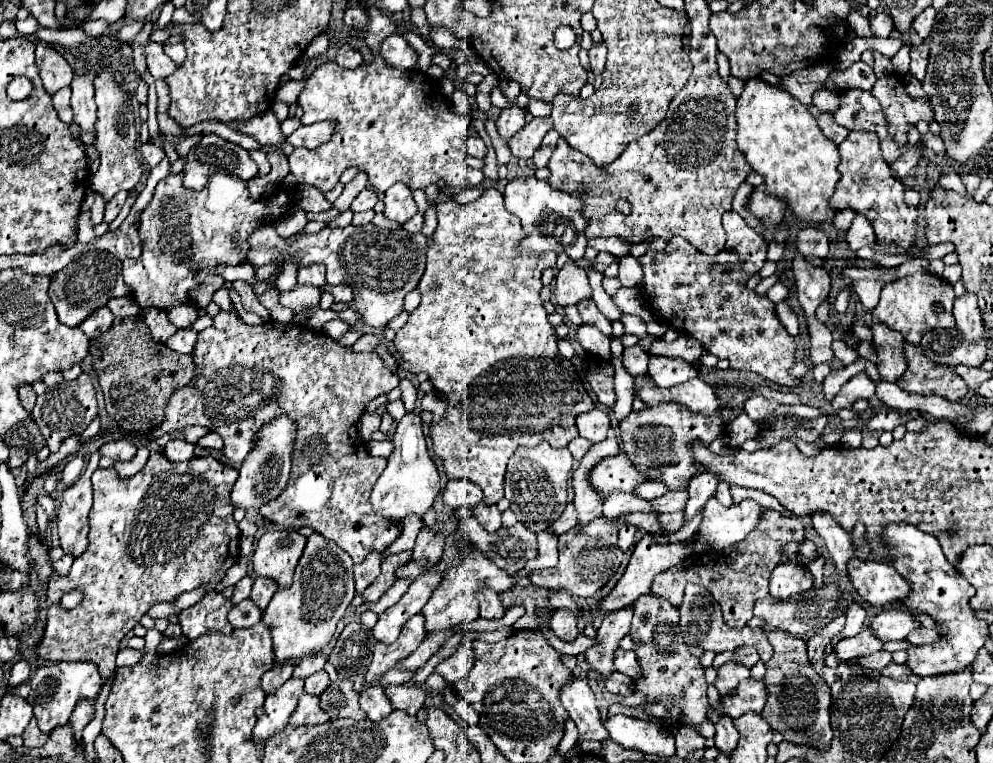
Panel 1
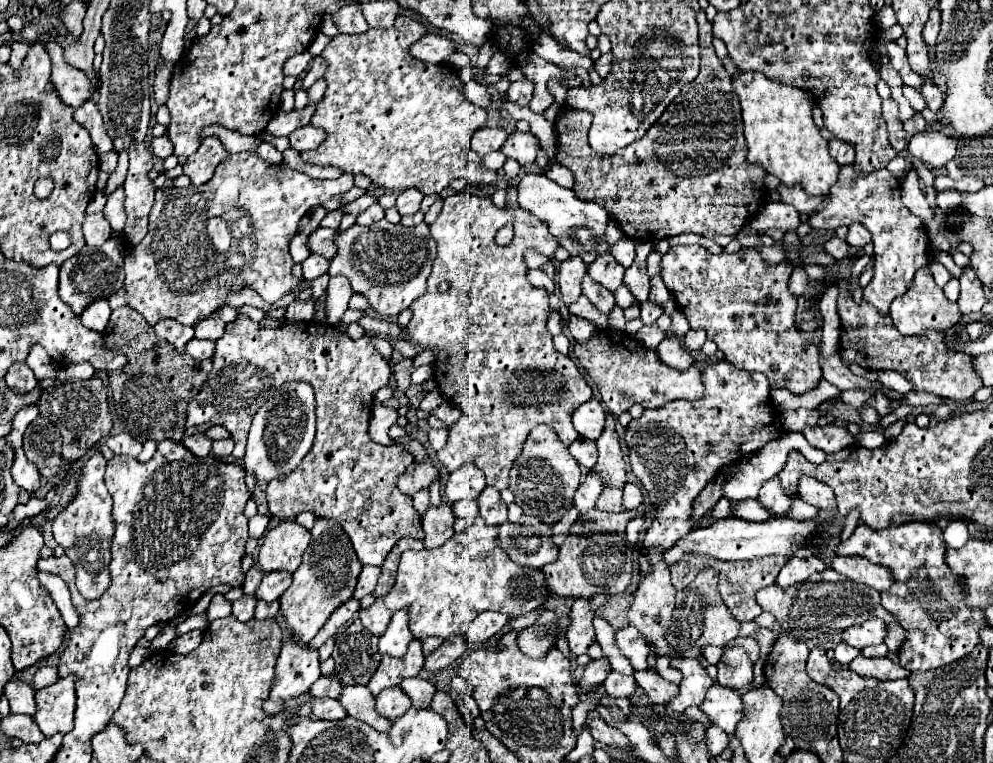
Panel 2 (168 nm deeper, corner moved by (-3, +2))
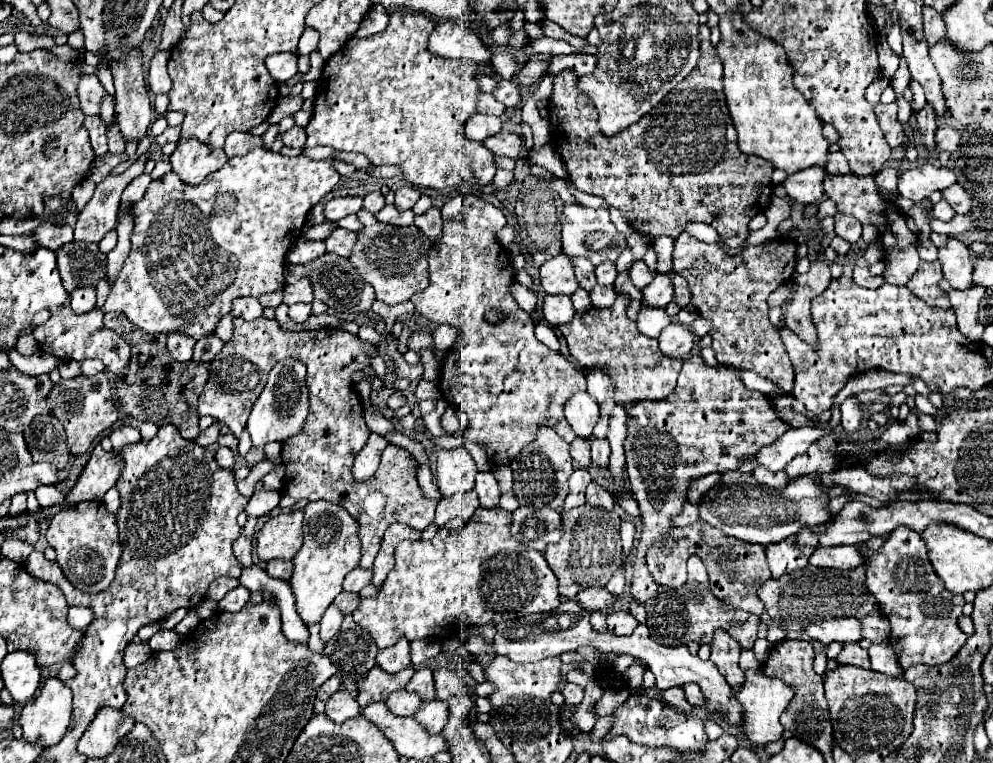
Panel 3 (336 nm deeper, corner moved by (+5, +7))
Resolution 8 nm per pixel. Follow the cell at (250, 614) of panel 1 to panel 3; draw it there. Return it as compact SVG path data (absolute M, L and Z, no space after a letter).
M238 585L236 589L232 589L230 593L226 593L226 597L218 603L218 609L220 611L240 611L246 603L248 603L248 597L250 597L250 591L242 585Z

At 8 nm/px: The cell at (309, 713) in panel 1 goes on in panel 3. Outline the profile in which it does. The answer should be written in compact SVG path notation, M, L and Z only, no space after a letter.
M348 691L334 693L334 697L330 697L330 701L326 703L326 715L336 723L344 723L346 719L356 717L358 713L360 713L358 701Z

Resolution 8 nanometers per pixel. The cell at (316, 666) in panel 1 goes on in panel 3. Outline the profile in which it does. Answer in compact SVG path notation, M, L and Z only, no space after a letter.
M330 605L326 609L326 613L322 615L322 621L320 621L320 637L324 643L338 633L338 629L342 625L342 617L344 617L344 613L336 605Z

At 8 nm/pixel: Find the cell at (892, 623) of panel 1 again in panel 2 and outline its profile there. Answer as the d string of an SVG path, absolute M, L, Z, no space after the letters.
M872 618L872 620L866 620L860 626L852 626L852 628L844 630L842 640L848 642L850 646L866 648L866 646L872 646L872 644L882 644L886 634L888 634L886 622L882 622L878 618Z

